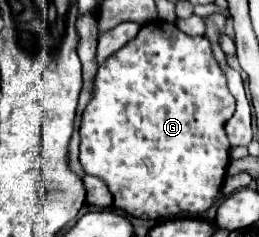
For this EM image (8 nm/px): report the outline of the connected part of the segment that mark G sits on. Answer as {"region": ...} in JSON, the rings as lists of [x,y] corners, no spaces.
{"region":[[[154,20],[148,22],[140,28],[138,36],[134,40],[130,40],[124,48],[120,48],[114,52],[100,68],[98,74],[94,78],[94,96],[88,102],[88,108],[84,110],[82,116],[82,126],[80,126],[80,164],[84,168],[86,174],[98,176],[108,184],[108,190],[114,196],[114,206],[132,214],[132,216],[140,216],[140,218],[162,218],[162,216],[192,216],[192,214],[202,214],[206,212],[210,206],[214,206],[222,182],[226,178],[226,170],[228,170],[228,148],[230,142],[226,138],[224,132],[224,124],[232,118],[236,110],[236,98],[228,92],[228,82],[224,76],[224,70],[220,68],[220,64],[216,64],[216,58],[212,58],[212,44],[206,36],[186,36],[182,30],[176,28],[176,24],[170,22],[162,22],[162,20]]]}

